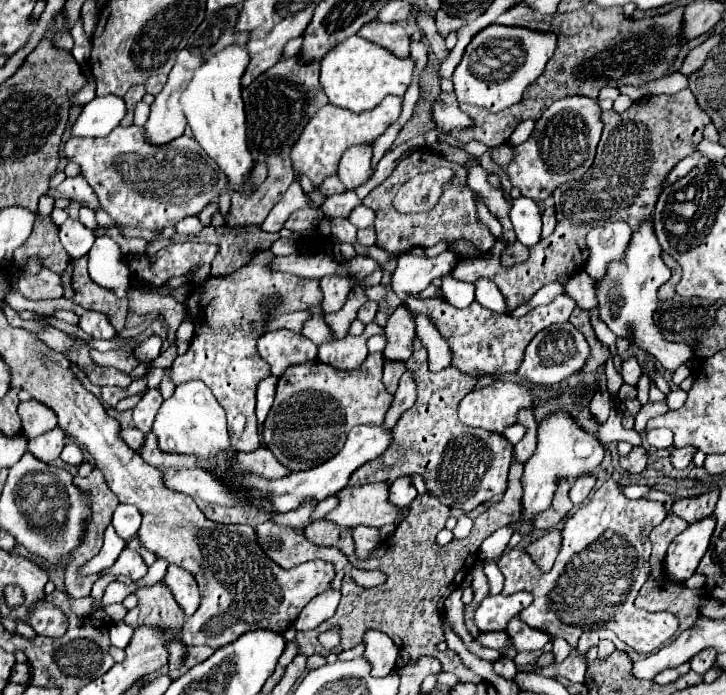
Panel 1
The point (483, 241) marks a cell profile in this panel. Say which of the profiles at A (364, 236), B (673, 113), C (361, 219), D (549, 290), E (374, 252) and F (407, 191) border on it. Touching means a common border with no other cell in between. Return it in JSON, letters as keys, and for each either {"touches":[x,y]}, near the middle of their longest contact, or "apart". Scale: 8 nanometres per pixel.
{"A":{"touches":[375,234]},"B":{"touches":[488,250]},"C":{"touches":[371,210]},"D":"apart","E":{"touches":[386,250]},"F":{"touches":[420,174]}}

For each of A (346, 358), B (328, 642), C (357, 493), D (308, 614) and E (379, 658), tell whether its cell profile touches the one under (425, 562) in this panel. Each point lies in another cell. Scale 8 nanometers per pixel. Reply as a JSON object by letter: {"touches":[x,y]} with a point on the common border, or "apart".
{"A":"apart","B":{"touches":[327,629]},"C":{"touches":[337,523]},"D":{"touches":[324,620]},"E":{"touches":[383,632]}}

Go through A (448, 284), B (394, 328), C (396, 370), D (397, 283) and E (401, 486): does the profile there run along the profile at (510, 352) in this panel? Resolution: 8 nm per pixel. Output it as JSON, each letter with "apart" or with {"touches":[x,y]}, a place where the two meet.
{"A":{"touches":[453,304]},"B":{"touches":[409,308]},"C":"apart","D":{"touches":[408,294]},"E":"apart"}

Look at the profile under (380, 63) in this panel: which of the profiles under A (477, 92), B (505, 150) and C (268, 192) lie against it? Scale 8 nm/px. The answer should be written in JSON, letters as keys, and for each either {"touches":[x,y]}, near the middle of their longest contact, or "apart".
{"A":"apart","B":"apart","C":{"touches":[322,84]}}

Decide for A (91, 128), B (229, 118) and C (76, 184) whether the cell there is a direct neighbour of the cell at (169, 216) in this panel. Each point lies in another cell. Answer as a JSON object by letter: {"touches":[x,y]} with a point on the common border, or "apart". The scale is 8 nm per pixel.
{"A":{"touches":[96,137]},"B":{"touches":[213,160]},"C":{"touches":[91,188]}}

